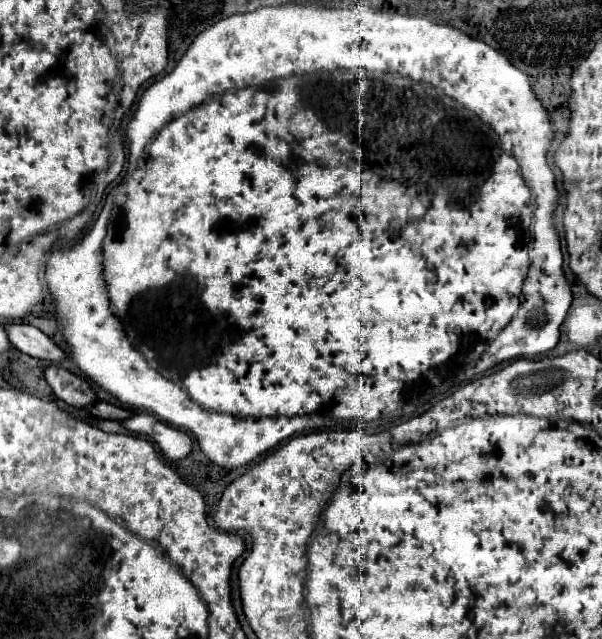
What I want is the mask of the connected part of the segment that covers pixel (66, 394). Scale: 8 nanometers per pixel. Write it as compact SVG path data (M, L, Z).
M50 366L44 372L52 392L56 394L56 398L64 400L66 404L74 406L74 408L86 408L90 404L96 404L96 390L88 384L86 378L72 374L66 368L60 366Z

